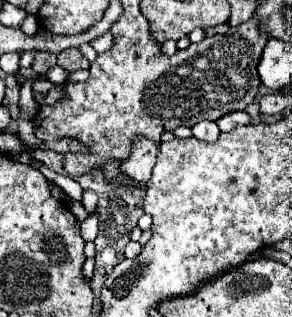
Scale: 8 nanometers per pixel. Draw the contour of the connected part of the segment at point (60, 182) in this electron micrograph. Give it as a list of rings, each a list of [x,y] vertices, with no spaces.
[[[43,165],[39,168],[40,172],[46,176],[48,180],[52,180],[56,185],[62,188],[69,198],[77,202],[82,202],[83,189],[80,185],[68,176],[56,174],[56,172],[50,170],[47,166]]]

